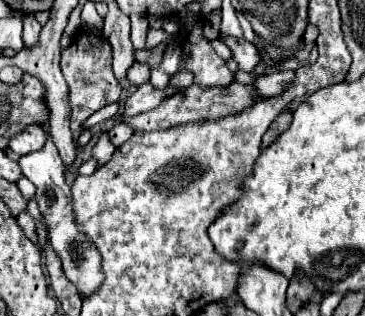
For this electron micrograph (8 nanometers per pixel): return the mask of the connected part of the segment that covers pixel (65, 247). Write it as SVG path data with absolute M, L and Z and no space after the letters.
M50 137L46 141L44 149L40 149L38 153L30 153L26 157L20 157L20 167L22 167L22 173L36 187L34 199L38 203L40 213L46 219L50 245L58 253L58 257L62 259L62 271L66 273L66 279L76 287L80 297L90 297L96 289L100 289L100 285L104 281L102 255L96 249L96 245L84 233L80 233L76 229L76 213L74 213L74 205L72 205L72 191L66 185L62 159L58 157L58 149L54 149L54 143L50 141Z

